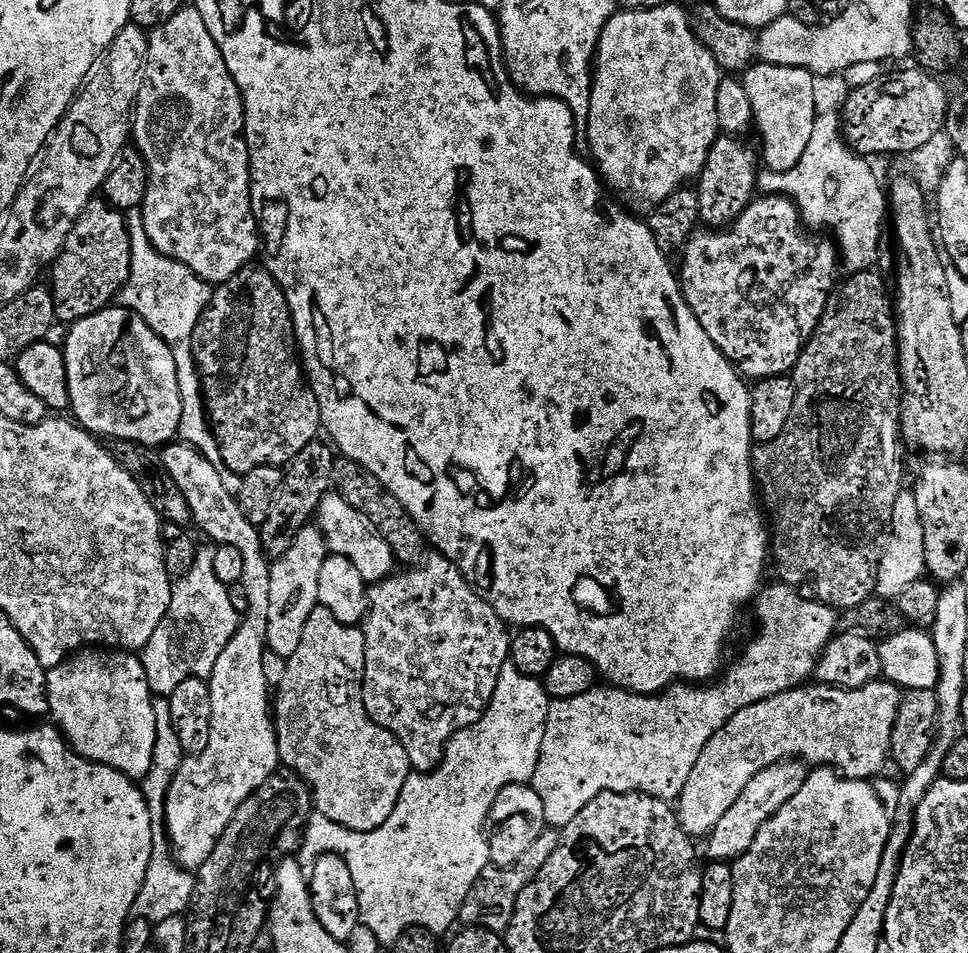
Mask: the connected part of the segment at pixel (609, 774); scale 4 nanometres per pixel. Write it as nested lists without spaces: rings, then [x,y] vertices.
[[[779,579],[765,592],[764,602],[758,608],[762,628],[747,646],[744,657],[728,673],[723,673],[724,680],[717,679],[711,686],[676,686],[655,696],[638,696],[619,689],[604,690],[596,686],[581,696],[553,699],[549,703],[542,720],[544,733],[540,736],[540,753],[537,756],[535,753],[530,776],[532,772],[532,788],[553,829],[563,828],[594,798],[610,792],[639,794],[645,798],[675,797],[690,776],[690,770],[702,754],[703,747],[740,710],[801,687],[810,676],[813,677],[823,649],[837,631],[837,611],[824,604],[802,599],[792,587],[785,586]]]

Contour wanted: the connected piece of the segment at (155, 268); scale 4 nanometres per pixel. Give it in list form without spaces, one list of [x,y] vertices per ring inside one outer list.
[[[137,236],[133,242],[131,239],[126,279],[120,291],[121,305],[136,318],[138,316],[140,322],[167,347],[187,345],[191,341],[191,332],[203,312],[201,305],[196,306],[196,287],[199,284],[188,268],[157,254],[143,236]]]

